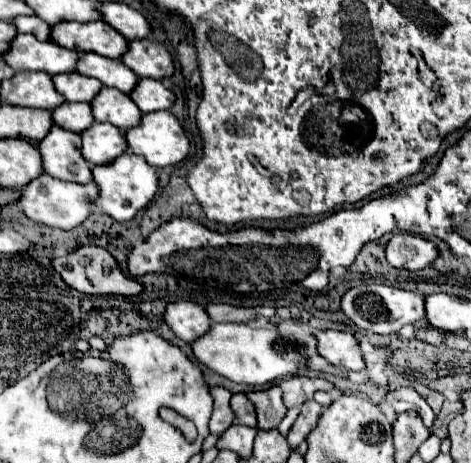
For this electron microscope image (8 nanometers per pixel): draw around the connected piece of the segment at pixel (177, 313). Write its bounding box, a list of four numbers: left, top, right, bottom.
[165,300,213,342]

